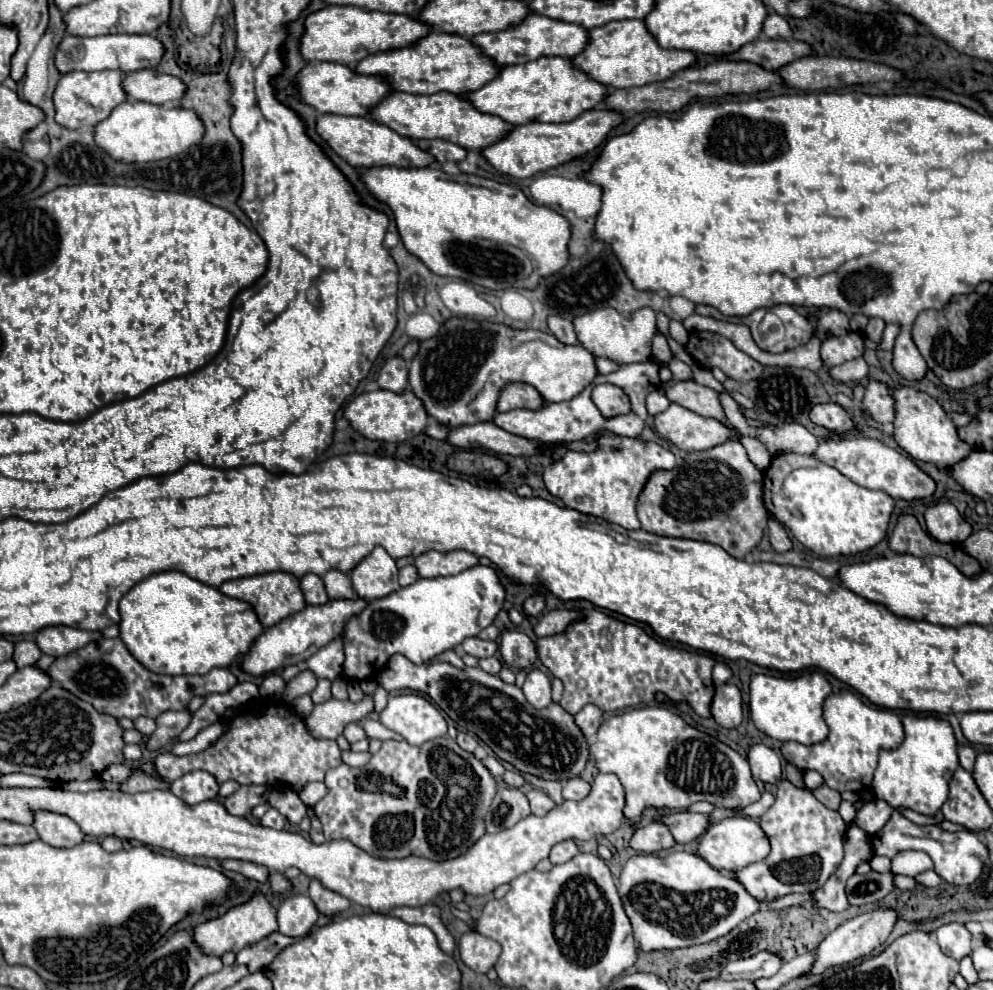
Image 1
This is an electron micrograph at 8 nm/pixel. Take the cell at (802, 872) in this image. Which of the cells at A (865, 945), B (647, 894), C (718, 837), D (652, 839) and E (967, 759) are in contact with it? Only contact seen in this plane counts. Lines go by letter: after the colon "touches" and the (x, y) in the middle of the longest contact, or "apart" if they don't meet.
A: apart
B: touches (747, 890)
C: touches (767, 854)
D: apart
E: apart

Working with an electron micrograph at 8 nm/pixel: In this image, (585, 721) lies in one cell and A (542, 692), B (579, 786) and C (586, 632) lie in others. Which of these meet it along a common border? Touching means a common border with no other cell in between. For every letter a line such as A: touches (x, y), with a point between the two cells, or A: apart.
A: apart
B: apart
C: touches (590, 703)

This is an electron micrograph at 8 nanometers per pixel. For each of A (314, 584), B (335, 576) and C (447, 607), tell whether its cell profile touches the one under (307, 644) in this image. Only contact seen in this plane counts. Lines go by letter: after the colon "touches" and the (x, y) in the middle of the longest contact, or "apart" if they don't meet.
A: touches (318, 605)
B: touches (342, 599)
C: touches (352, 614)

